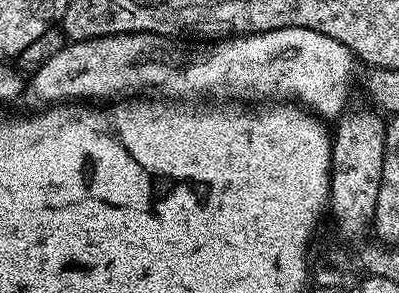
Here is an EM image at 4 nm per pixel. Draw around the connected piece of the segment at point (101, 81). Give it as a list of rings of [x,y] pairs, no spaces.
[[[283,27],[274,31],[263,31],[254,35],[241,35],[237,37],[223,38],[215,44],[216,47],[209,55],[196,55],[188,63],[188,55],[179,47],[175,38],[167,35],[154,35],[152,33],[132,33],[127,35],[107,35],[98,39],[77,39],[69,42],[69,47],[64,47],[61,51],[56,51],[36,72],[27,80],[23,91],[22,103],[32,107],[28,109],[47,109],[53,105],[68,105],[73,101],[100,101],[96,99],[116,99],[112,101],[128,101],[131,95],[144,95],[147,91],[157,91],[160,95],[169,95],[169,100],[180,101],[176,99],[188,99],[191,95],[208,95],[211,91],[224,91],[229,87],[232,91],[241,91],[244,95],[249,95],[252,99],[276,99],[272,101],[291,101],[293,104],[299,105],[301,108],[307,109],[313,116],[319,117],[321,120],[335,120],[337,117],[343,116],[344,102],[348,99],[348,86],[352,83],[352,70],[358,67],[357,60],[354,58],[352,51],[342,45],[342,41],[334,41],[334,37],[326,37],[326,33],[318,33],[314,29],[302,29],[301,27]]]

